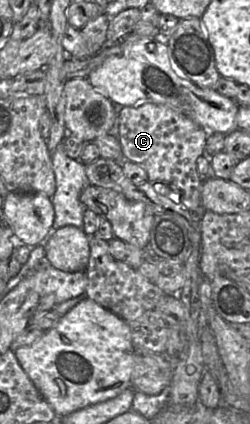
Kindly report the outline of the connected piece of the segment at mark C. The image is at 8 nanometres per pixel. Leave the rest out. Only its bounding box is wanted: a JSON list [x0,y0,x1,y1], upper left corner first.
[117,103,208,217]

